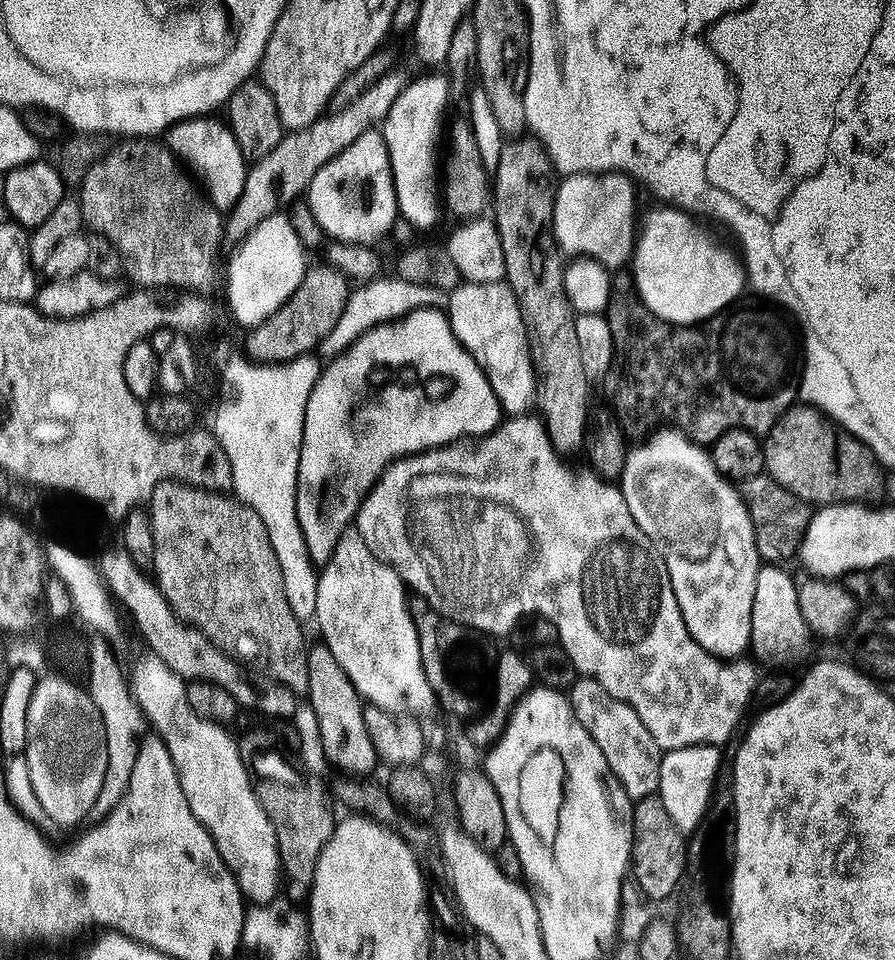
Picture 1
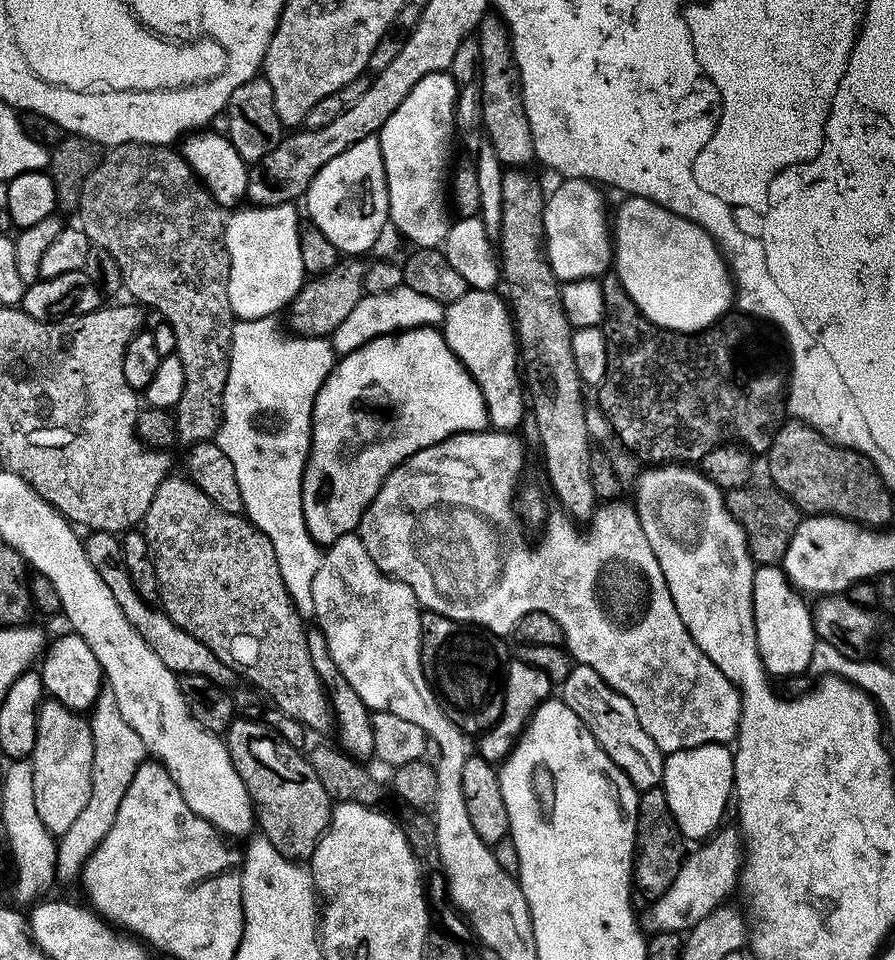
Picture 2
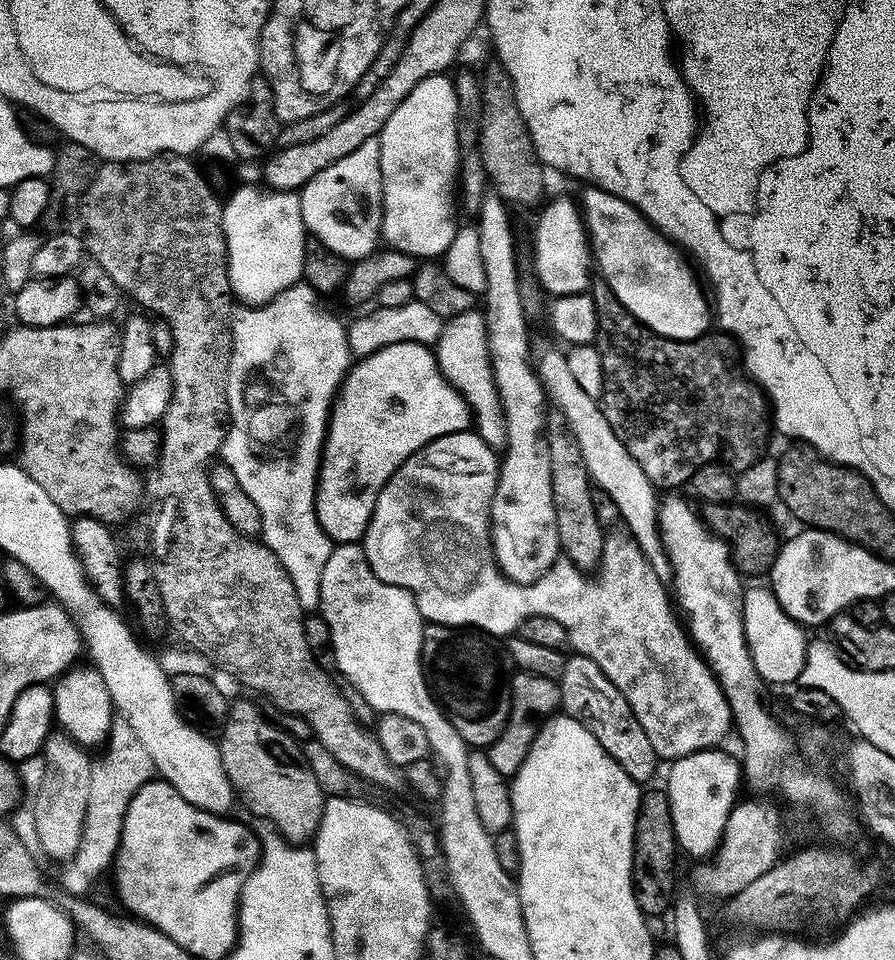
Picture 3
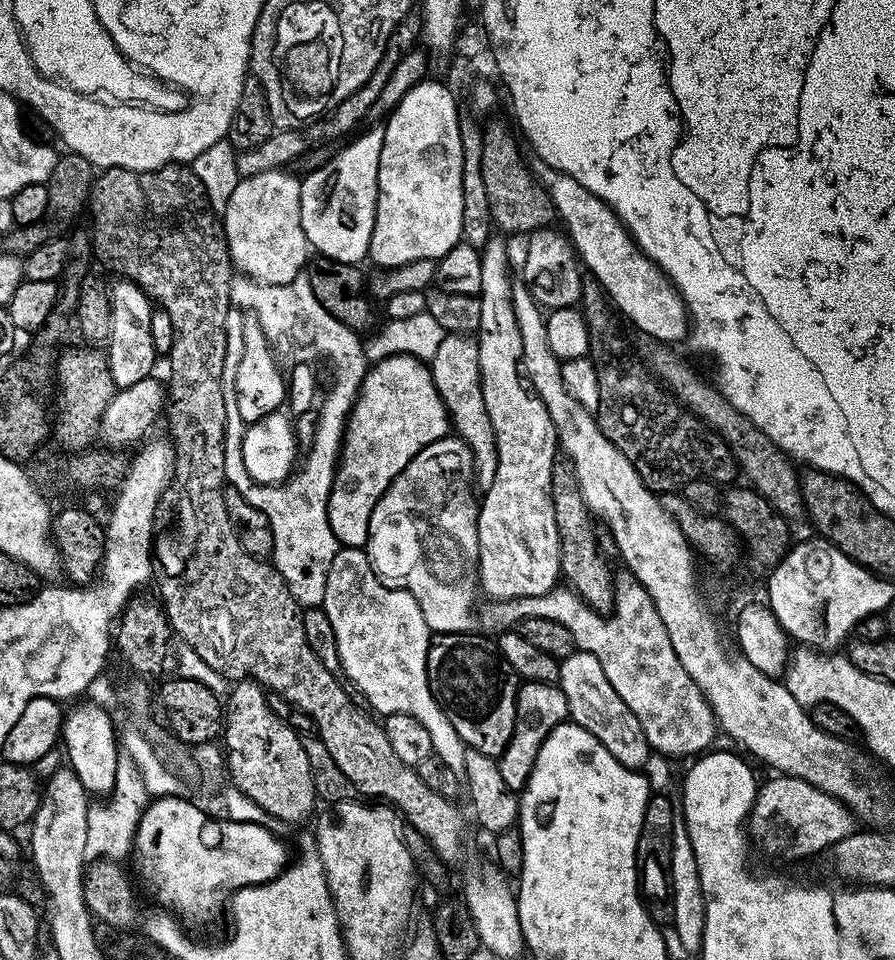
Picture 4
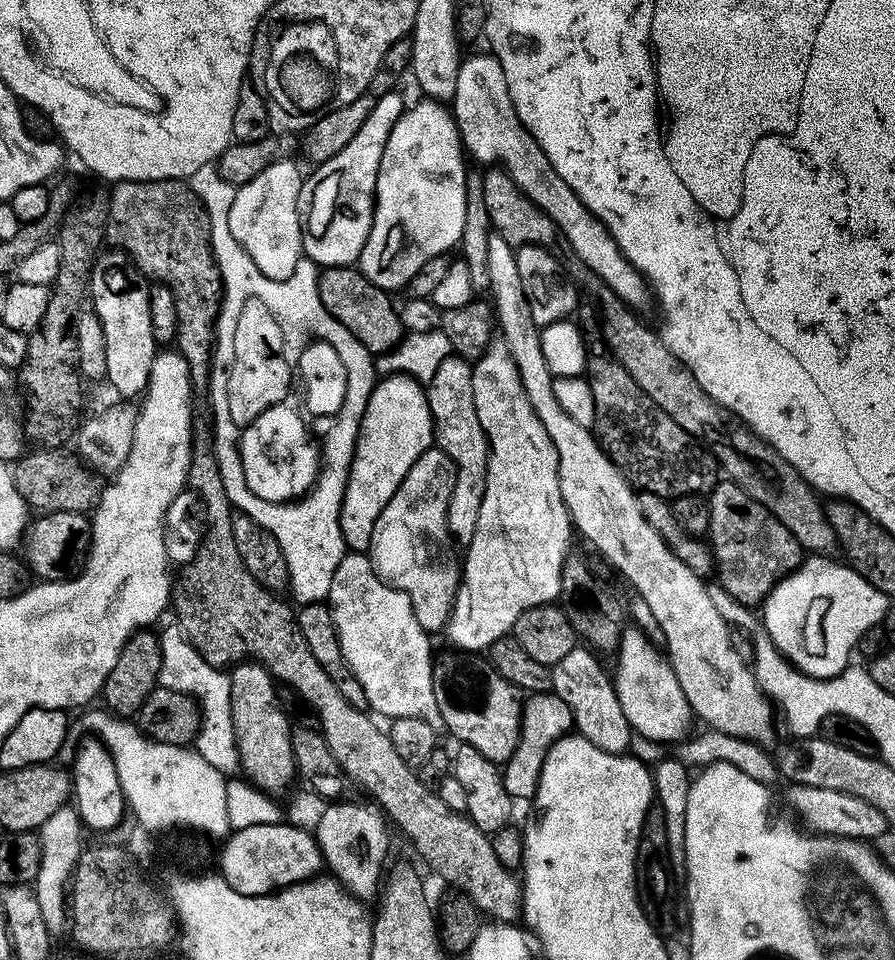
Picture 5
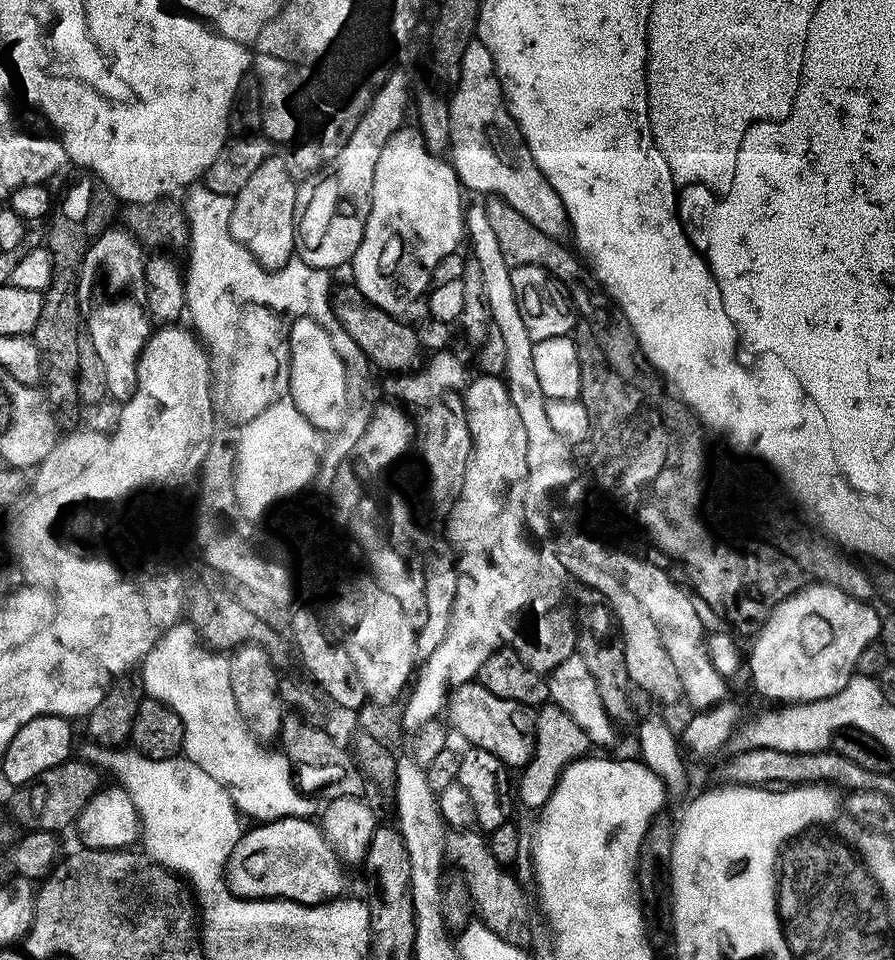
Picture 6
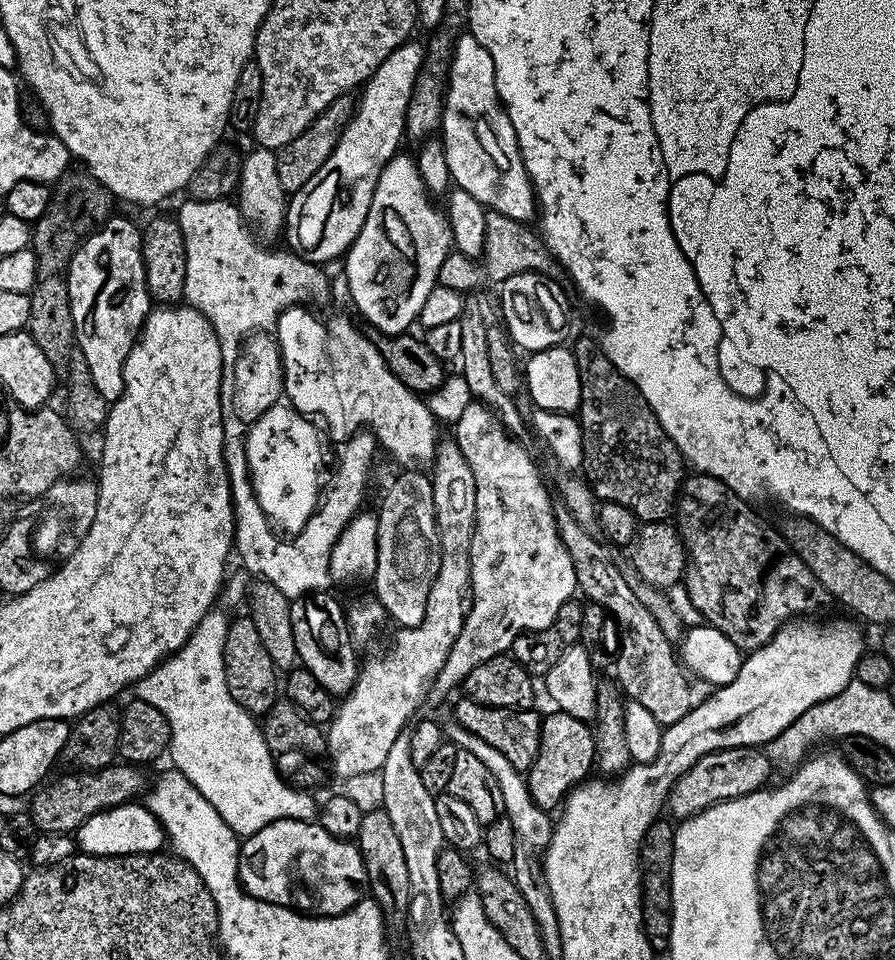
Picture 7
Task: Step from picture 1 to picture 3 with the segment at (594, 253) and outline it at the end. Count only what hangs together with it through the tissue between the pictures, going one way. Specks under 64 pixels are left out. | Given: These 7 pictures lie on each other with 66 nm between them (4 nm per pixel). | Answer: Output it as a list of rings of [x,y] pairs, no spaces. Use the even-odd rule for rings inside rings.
[[[575,199],[550,200],[539,209],[540,217],[532,232],[532,264],[536,267],[536,280],[552,298],[587,293],[594,276],[594,261],[584,217],[580,215]]]

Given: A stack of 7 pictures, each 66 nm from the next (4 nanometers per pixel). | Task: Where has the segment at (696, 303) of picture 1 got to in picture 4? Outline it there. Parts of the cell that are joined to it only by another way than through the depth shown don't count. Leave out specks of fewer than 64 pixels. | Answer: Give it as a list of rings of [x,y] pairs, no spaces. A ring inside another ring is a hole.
[[[536,158],[533,161],[530,164],[532,175],[536,177],[536,181],[552,199],[552,207],[556,210],[559,223],[564,223],[562,225],[563,231],[571,240],[572,247],[576,249],[581,265],[587,271],[588,268],[592,271],[589,272],[591,279],[598,281],[604,288],[604,292],[612,301],[615,311],[623,319],[625,316],[634,327],[641,328],[646,335],[653,336],[656,339],[653,341],[672,342],[668,340],[680,339],[683,341],[690,332],[690,317],[684,306],[683,298],[661,268],[636,245],[632,235],[628,232],[628,227],[616,217],[614,209],[594,194],[590,194],[590,190],[586,190],[581,184],[574,182],[574,178],[570,178],[570,174],[562,174],[558,170],[554,170],[542,159]]]

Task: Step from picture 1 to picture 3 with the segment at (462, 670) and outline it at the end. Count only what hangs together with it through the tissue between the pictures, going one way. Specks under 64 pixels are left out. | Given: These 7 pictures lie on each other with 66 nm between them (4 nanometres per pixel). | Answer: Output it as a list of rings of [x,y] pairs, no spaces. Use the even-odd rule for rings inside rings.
[[[431,622],[425,623],[424,637],[422,638],[422,650],[420,651],[420,665],[424,668],[424,681],[428,684],[428,689],[432,691],[432,697],[436,699],[436,705],[444,711],[444,717],[450,722],[450,726],[454,726],[454,730],[458,730],[458,734],[462,734],[462,738],[469,746],[476,750],[487,749],[488,745],[493,744],[496,739],[502,734],[502,730],[508,721],[510,714],[510,694],[512,693],[512,686],[510,683],[510,672],[504,669],[505,661],[502,659],[502,652],[495,648],[493,641],[484,634],[468,634],[472,636],[459,636],[455,627],[447,624],[433,624]]]

